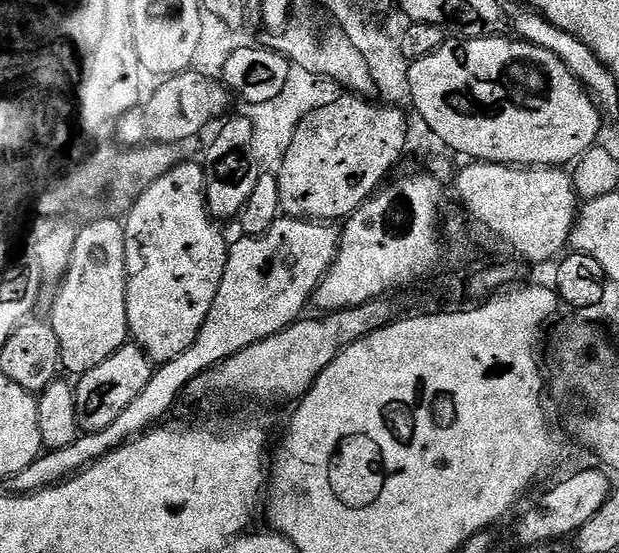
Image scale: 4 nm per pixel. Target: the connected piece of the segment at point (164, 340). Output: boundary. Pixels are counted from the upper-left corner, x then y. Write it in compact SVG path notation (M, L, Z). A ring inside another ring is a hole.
M179 161L164 176L160 176L146 190L141 191L130 211L125 215L126 227L126 311L129 337L139 346L151 363L176 360L188 348L206 322L208 308L220 292L220 280L226 267L228 238L222 235L217 221L210 215L206 203L206 178L203 167L194 162Z

